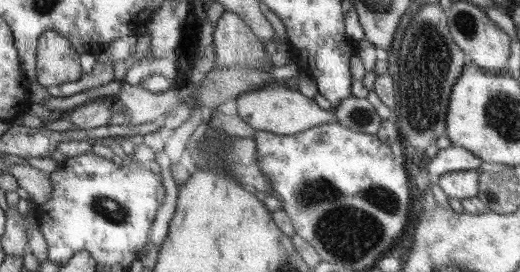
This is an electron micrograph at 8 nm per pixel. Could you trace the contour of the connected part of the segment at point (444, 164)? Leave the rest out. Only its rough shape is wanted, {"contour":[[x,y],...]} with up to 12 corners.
{"contour":[[451,144],[428,162],[432,182],[447,172],[476,171],[484,162]]}

